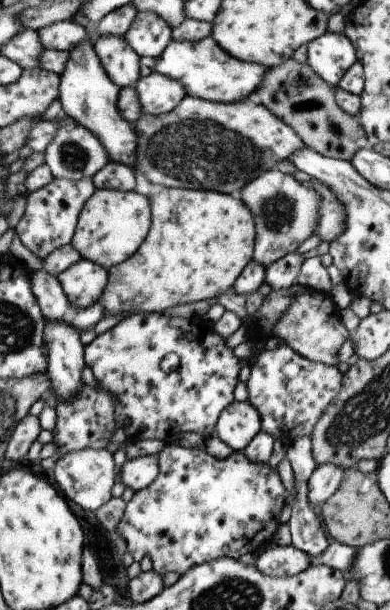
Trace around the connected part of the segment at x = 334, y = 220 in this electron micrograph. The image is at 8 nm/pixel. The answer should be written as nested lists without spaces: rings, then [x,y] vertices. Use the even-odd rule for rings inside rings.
[[[310,179],[306,184],[309,184],[322,198],[319,209],[320,219],[314,233],[320,241],[329,243],[344,231],[344,212],[331,191],[321,183]]]

